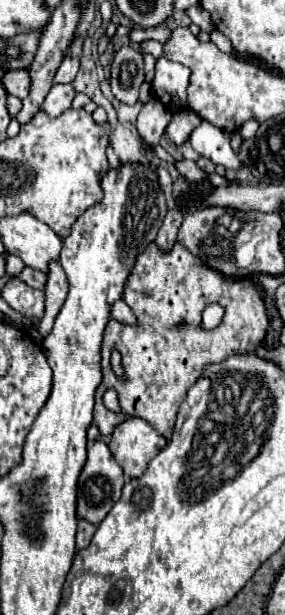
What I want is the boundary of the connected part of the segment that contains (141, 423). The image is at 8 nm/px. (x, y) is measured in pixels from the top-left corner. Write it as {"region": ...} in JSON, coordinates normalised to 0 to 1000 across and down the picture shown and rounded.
{"region":[[[449,681],[421,688],[386,717],[386,733],[449,779],[491,776],[533,743],[568,733],[589,717],[505,681]]]}

